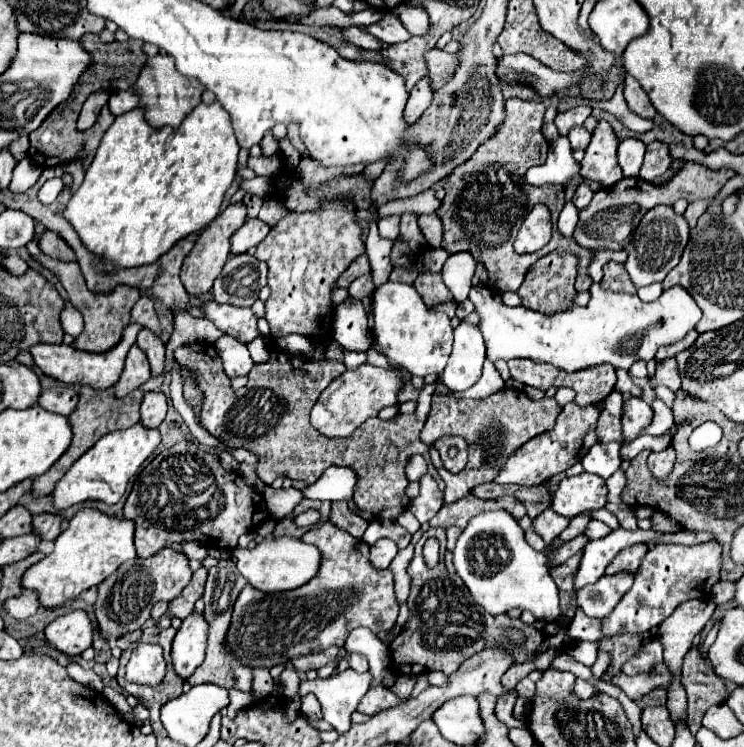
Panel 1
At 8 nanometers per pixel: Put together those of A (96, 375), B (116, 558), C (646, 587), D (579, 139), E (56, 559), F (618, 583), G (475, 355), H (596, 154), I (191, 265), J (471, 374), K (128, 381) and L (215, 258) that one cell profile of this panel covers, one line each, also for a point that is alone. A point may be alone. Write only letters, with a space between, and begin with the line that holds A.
A
B E
C
D
F
G J
H
I L
K

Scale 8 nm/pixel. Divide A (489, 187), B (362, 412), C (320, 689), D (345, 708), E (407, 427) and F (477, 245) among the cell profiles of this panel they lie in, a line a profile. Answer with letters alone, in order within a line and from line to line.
A F
B
C D
E

